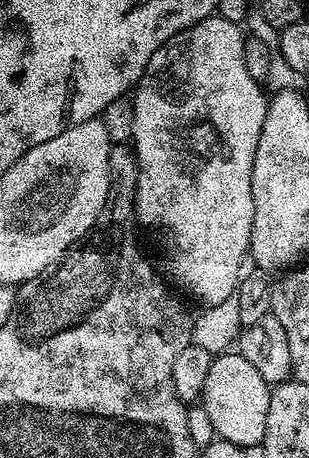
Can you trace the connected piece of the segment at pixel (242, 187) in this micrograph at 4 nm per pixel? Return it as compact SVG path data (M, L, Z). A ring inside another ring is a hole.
M213 16L211 18L203 18L197 26L192 26L188 30L184 30L181 34L175 34L170 41L165 42L163 46L159 46L154 52L154 56L150 56L150 60L146 64L144 69L144 75L141 76L140 81L136 83L134 87L134 93L131 95L132 107L134 108L134 132L130 139L130 145L136 155L136 163L138 164L138 184L136 185L136 217L135 221L139 223L141 227L144 226L148 230L153 230L154 233L160 237L160 242L164 245L164 254L168 257L168 266L172 269L171 281L181 286L186 293L192 298L197 298L201 303L201 307L207 308L209 306L217 306L222 304L222 300L227 300L229 296L237 292L237 286L240 284L242 279L242 271L245 269L244 258L249 257L250 247L252 245L252 225L254 224L254 196L252 195L252 165L254 164L254 152L258 148L258 136L262 132L262 124L266 120L266 112L268 111L269 99L264 98L261 83L255 82L250 76L250 72L246 72L246 64L242 60L242 48L244 47L244 40L246 37L245 31L240 31L241 27L235 22L226 20L219 16Z

